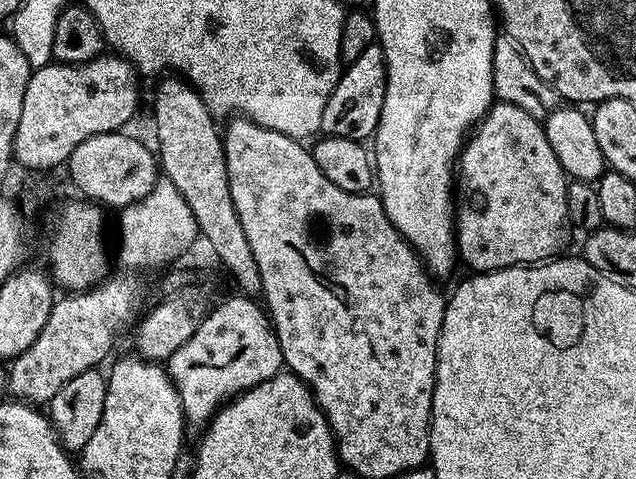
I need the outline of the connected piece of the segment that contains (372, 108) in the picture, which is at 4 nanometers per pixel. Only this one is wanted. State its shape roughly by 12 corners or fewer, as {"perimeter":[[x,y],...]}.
{"perimeter":[[379,43],[343,66],[320,133],[361,143],[386,99]]}

